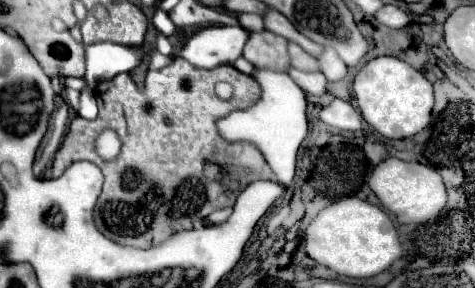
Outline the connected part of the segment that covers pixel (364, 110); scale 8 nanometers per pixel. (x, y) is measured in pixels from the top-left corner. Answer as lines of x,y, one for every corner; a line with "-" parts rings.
393,56
369,60
353,80
353,94
363,120
385,138
409,138
429,124
433,108
431,82
407,62

